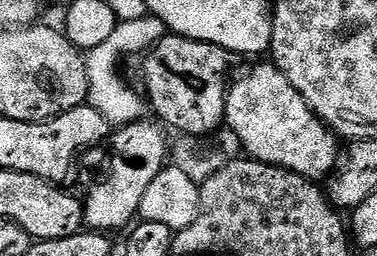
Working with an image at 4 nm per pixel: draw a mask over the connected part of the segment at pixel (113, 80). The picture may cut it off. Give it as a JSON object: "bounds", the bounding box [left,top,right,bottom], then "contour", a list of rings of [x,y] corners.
{"bounds":[85,16,167,128],"contour":[[[146,16],[139,20],[118,22],[115,32],[111,32],[111,37],[107,41],[99,44],[99,48],[95,48],[85,54],[85,67],[87,68],[87,80],[89,81],[88,105],[94,106],[114,127],[120,128],[128,126],[131,122],[142,121],[144,114],[141,113],[146,113],[147,110],[142,95],[132,85],[129,87],[121,79],[121,61],[128,54],[133,54],[132,56],[144,54],[160,38],[164,38],[166,33],[167,31],[161,18]]]}

